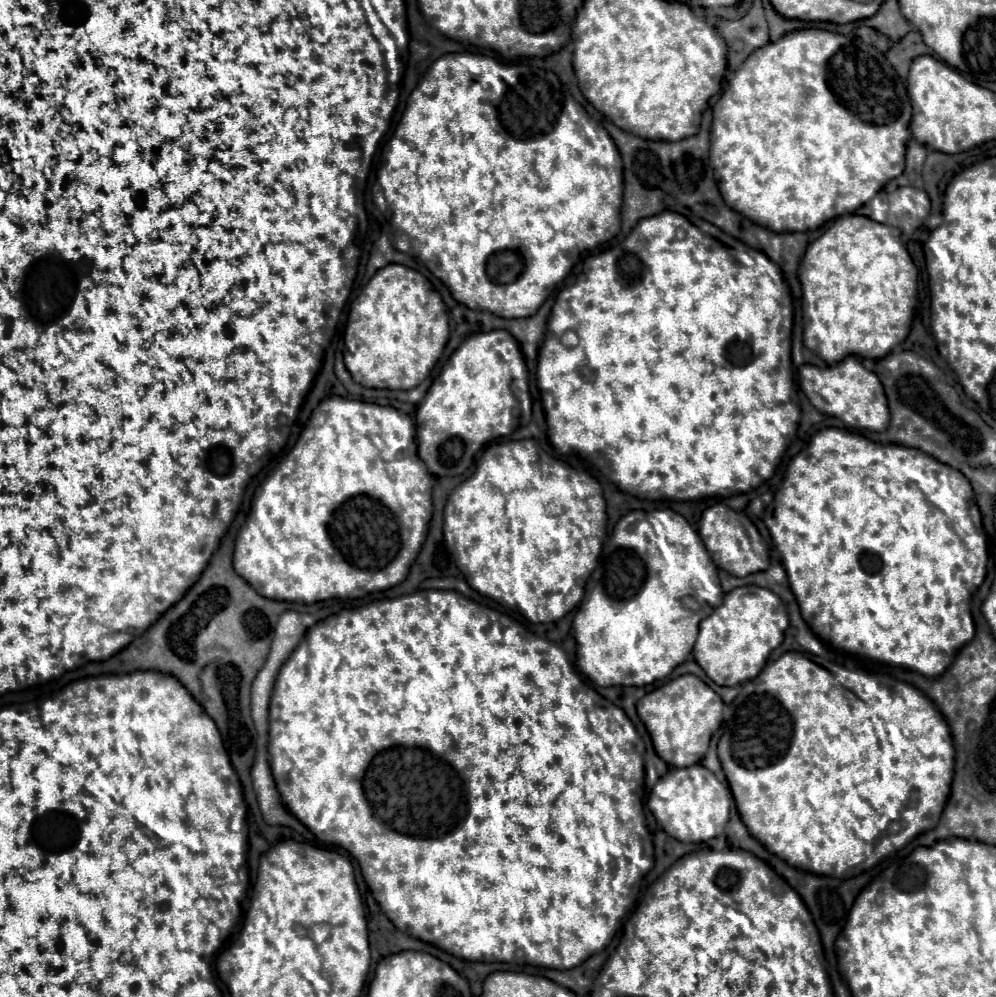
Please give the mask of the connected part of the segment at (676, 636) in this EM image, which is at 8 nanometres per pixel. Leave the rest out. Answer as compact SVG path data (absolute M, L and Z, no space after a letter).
M644 510L630 511L626 514L614 528L612 538L606 542L598 568L592 572L592 576L586 582L586 596L578 608L578 614L574 618L574 636L576 636L576 644L578 644L578 656L576 656L576 666L580 668L582 674L586 674L592 682L596 682L598 686L646 686L650 682L662 680L666 678L678 664L682 664L688 654L692 652L694 640L698 636L698 624L702 618L708 618L714 608L718 608L722 604L722 588L718 584L718 576L716 576L716 566L712 564L698 532L686 522L684 516L680 516L674 510L654 510L654 512L644 512Z

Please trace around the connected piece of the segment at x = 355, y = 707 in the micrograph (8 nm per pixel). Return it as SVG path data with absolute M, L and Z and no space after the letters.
M420 590L420 592L408 594L408 596L400 596L392 598L392 600L374 600L370 604L360 606L360 608L340 610L338 614L328 616L326 620L314 624L312 630L306 632L304 640L296 646L296 650L292 652L292 656L280 668L278 680L274 684L274 692L272 692L272 700L270 700L269 705L268 754L270 754L270 768L272 768L272 776L274 776L276 786L278 786L278 792L280 792L282 806L288 812L292 812L304 826L308 826L310 832L318 840L330 842L330 844L336 844L336 846L342 846L352 858L356 858L356 862L360 864L362 876L364 876L366 884L372 890L372 896L376 898L376 902L380 904L382 912L390 918L390 922L398 930L402 930L402 932L406 932L406 934L410 934L410 936L414 936L416 939L430 942L430 944L438 946L440 950L444 950L444 952L448 952L448 954L452 954L456 958L470 960L470 962L507 962L519 965L522 963L532 966L544 966L544 968L556 968L556 970L568 970L568 968L574 968L574 966L582 964L594 952L600 952L602 948L606 948L606 944L612 940L614 932L618 932L621 928L622 918L631 914L636 908L636 899L632 896L634 882L642 876L642 872L648 872L654 864L652 835L646 826L643 808L644 761L642 755L634 752L636 742L639 739L638 737L636 728L630 719L626 718L626 714L622 709L614 706L612 702L608 702L606 698L598 696L594 692L594 688L588 688L580 680L580 676L574 670L574 666L570 668L570 660L568 660L566 652L558 644L554 644L550 640L544 640L544 638L538 638L536 634L532 634L530 630L526 630L518 620L514 620L514 618L510 618L506 614L500 614L500 612L486 606L480 606L480 604L472 602L470 598L464 598L458 592Z

